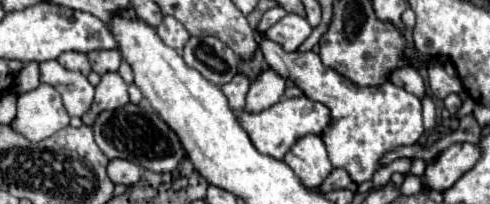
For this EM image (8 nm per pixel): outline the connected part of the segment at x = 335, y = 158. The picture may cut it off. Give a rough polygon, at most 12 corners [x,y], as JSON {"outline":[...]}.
{"outline":[[262,34],[274,72],[334,112],[332,166],[372,180],[424,132],[420,100],[356,86],[312,50]]}

